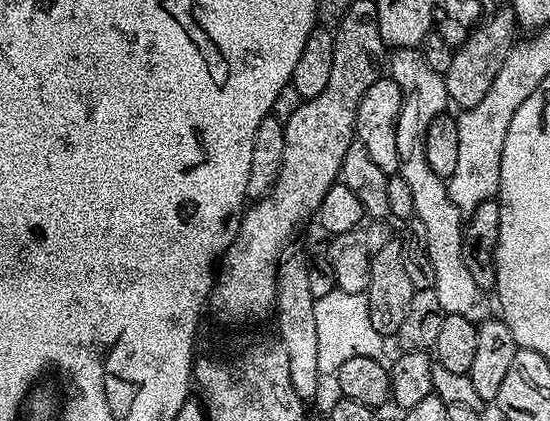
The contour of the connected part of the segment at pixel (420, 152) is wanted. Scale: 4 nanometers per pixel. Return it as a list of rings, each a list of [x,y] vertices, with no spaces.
[[[398,47],[391,55],[386,63],[386,71],[394,81],[398,81],[398,89],[402,89],[404,94],[402,113],[398,117],[398,174],[406,177],[414,196],[415,218],[420,219],[426,229],[430,265],[434,265],[431,290],[438,293],[438,305],[442,305],[445,315],[466,317],[466,321],[477,324],[489,318],[490,311],[488,299],[484,296],[487,295],[485,288],[479,287],[474,282],[474,277],[470,277],[470,269],[466,269],[462,257],[466,219],[454,205],[454,201],[450,201],[446,180],[438,177],[438,173],[434,173],[430,165],[426,165],[426,129],[430,129],[430,121],[434,121],[434,117],[445,114],[450,107],[444,76],[426,65],[423,50]]]

